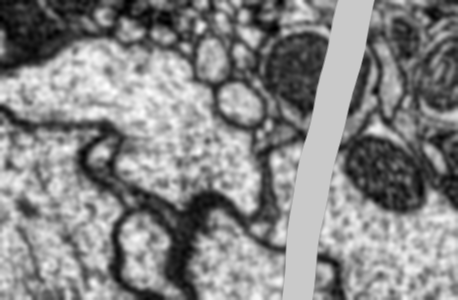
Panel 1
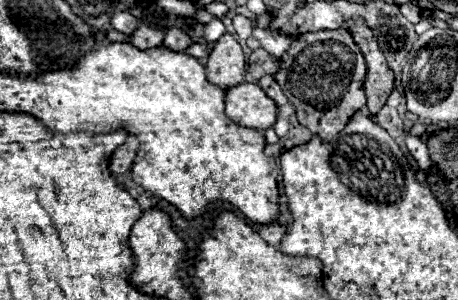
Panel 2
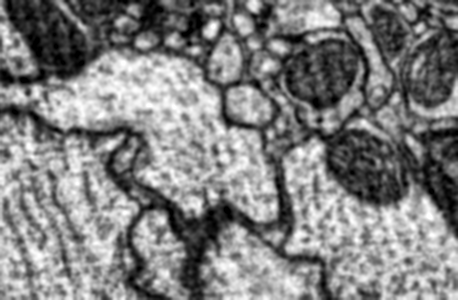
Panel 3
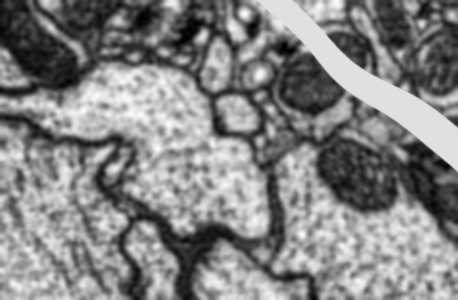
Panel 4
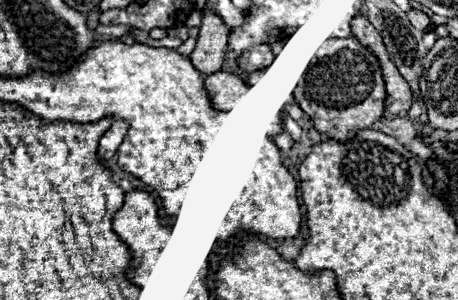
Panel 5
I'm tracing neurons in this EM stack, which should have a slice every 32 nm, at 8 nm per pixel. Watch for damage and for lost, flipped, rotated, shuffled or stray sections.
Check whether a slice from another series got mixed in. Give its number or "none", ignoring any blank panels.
none

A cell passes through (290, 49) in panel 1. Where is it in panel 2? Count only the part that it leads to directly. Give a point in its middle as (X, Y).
(323, 74)

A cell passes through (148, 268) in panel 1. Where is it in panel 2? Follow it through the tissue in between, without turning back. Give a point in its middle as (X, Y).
(158, 253)

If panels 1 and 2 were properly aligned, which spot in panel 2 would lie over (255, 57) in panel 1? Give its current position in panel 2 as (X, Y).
(275, 62)

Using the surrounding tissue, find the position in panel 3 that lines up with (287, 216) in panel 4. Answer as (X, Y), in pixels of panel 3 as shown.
(297, 205)

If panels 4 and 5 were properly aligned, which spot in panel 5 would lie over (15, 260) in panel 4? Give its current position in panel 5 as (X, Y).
(2, 248)

